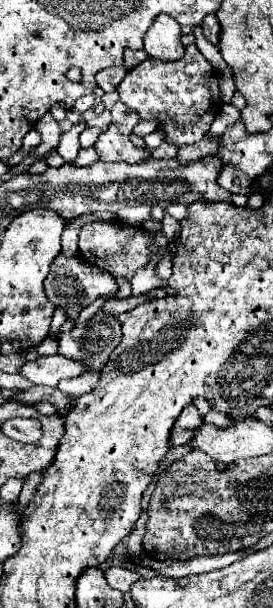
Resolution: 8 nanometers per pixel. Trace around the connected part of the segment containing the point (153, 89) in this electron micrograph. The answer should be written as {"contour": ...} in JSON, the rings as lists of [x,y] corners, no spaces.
{"contour":[[[196,44],[186,46],[184,56],[174,62],[146,58],[142,64],[126,72],[124,80],[118,86],[118,94],[120,100],[126,102],[130,110],[138,112],[142,120],[154,118],[164,134],[164,140],[174,146],[194,144],[202,140],[222,106],[216,70],[202,56]]]}

